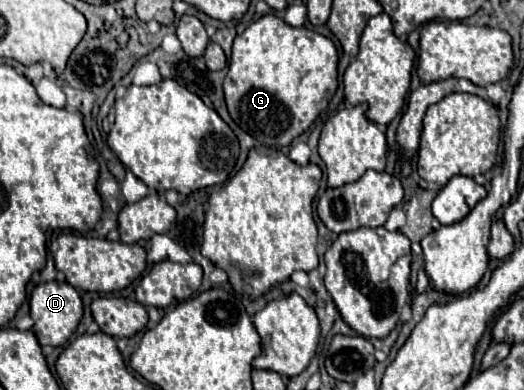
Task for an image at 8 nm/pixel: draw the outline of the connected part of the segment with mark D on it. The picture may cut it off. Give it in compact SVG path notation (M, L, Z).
M47 281L41 283L33 289L31 293L31 319L35 321L33 325L33 333L39 341L39 345L51 345L51 347L59 347L63 343L67 343L67 339L73 335L73 331L77 329L81 317L83 317L83 303L79 293L67 283L57 283L57 281Z

